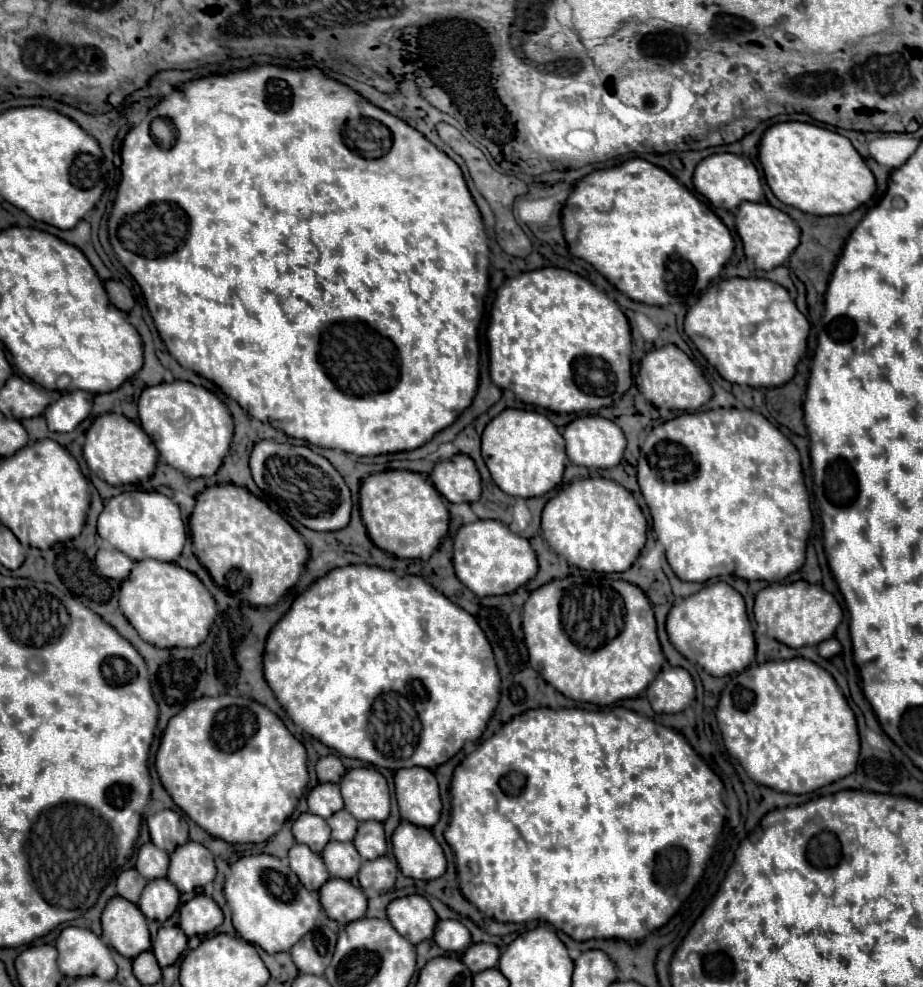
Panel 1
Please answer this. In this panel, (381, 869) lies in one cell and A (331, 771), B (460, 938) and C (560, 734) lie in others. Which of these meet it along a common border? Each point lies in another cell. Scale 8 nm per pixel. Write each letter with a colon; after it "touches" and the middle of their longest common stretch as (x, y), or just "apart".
A: apart
B: apart
C: apart

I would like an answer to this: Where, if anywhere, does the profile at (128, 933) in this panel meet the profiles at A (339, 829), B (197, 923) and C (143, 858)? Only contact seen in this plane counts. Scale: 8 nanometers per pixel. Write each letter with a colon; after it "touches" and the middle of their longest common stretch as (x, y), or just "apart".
A: apart
B: apart
C: apart

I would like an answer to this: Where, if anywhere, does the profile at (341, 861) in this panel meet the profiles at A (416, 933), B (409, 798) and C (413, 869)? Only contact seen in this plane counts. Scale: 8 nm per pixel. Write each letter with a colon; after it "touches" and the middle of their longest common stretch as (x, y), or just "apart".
A: apart
B: apart
C: apart

